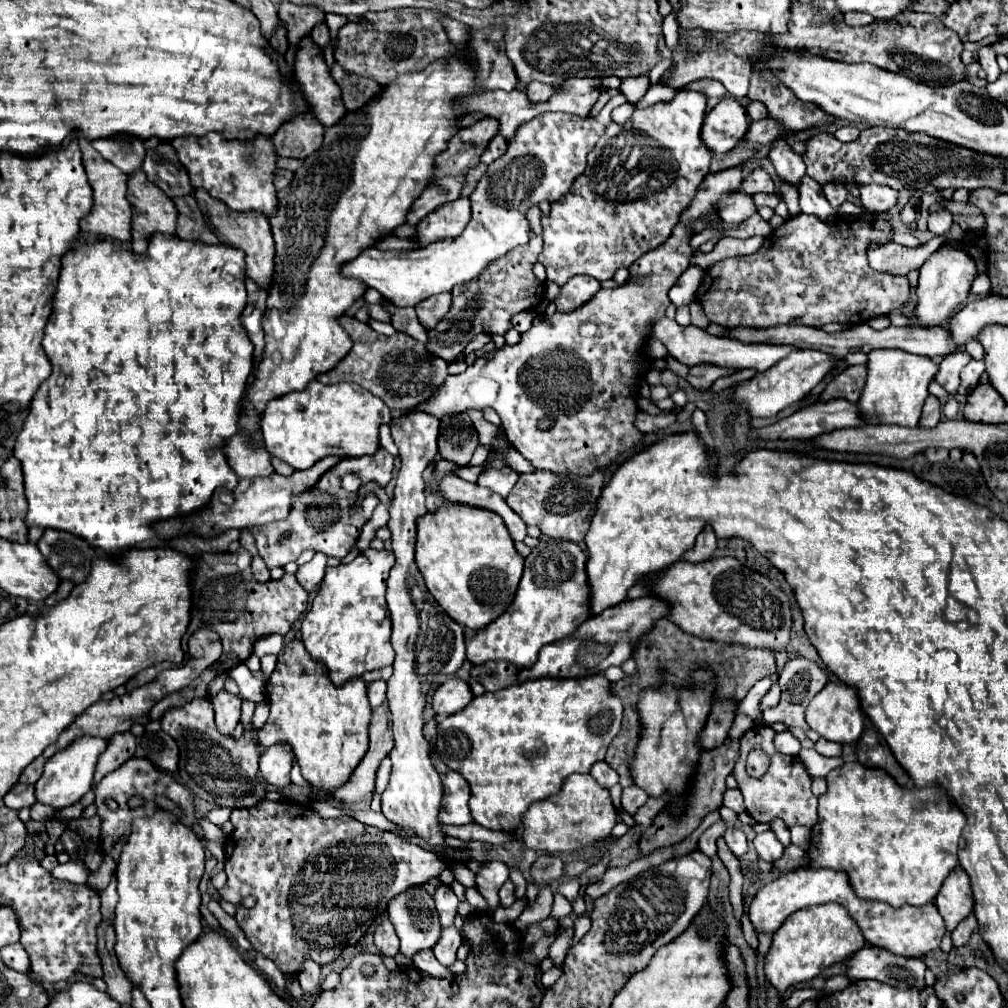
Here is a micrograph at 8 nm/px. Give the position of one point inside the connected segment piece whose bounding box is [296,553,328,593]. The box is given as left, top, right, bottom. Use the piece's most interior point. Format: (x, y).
(309, 576)

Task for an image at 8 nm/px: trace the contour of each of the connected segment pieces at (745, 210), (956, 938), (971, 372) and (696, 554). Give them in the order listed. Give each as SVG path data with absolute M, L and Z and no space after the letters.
M742 191L736 195L728 195L728 199L724 199L724 207L720 207L720 219L728 225L738 225L748 217L752 217L754 213L756 213L756 207L750 195Z
M968 915L968 919L964 919L964 921L952 931L952 945L954 945L954 947L964 945L974 929L976 929L976 917L974 917L974 915Z
M970 361L970 363L962 369L962 383L960 383L958 393L960 393L962 397L966 397L966 395L978 385L978 379L980 379L982 373L984 373L984 361Z
M704 527L702 533L696 537L696 545L692 549L688 549L682 555L682 559L690 561L690 563L700 563L700 561L710 559L714 549L716 549L716 535L714 535L712 527Z

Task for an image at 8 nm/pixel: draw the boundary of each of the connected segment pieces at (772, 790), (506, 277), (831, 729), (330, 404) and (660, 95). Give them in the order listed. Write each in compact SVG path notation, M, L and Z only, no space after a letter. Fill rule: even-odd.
M754 725L752 729L748 729L742 739L740 739L740 757L734 765L732 775L738 781L738 789L744 795L744 803L746 803L746 811L748 815L756 821L756 823L768 823L774 817L784 819L784 823L788 827L794 825L804 825L804 827L814 827L818 817L816 817L816 805L818 805L818 797L810 791L810 775L806 771L806 767L800 763L798 757L788 757L776 751L774 747L774 731L768 725ZM760 747L768 757L770 757L770 767L766 771L766 775L762 775L760 779L754 779L746 773L744 763L748 753Z
M530 235L530 241L524 245L524 247L516 247L512 251L508 251L504 257L492 261L476 279L468 281L468 283L462 283L462 285L456 285L452 289L452 311L448 313L448 319L442 319L432 331L428 331L428 353L434 355L434 357L440 357L444 359L446 363L452 363L456 361L456 357L466 349L466 345L470 343L470 339L476 335L476 333L500 333L504 335L512 325L510 325L510 317L514 313L520 313L520 311L530 311L534 307L538 307L538 303L544 301L544 283L540 283L534 273L532 273L532 265L536 263L538 255L542 251L542 237L540 235Z
M826 683L824 689L812 699L812 703L806 709L806 723L812 731L816 731L820 737L834 741L834 743L854 743L860 739L864 731L864 715L856 701L856 691L852 687L846 687L844 683Z
M310 381L302 391L292 391L268 401L260 425L270 455L286 461L294 469L308 469L326 455L374 455L380 447L378 425L390 421L392 411L382 403L382 399L376 399L376 395L360 385L322 385L318 381Z
M652 85L646 93L646 97L642 97L636 107L642 109L642 107L648 107L648 105L654 105L658 101L666 101L666 99L672 99L674 93L678 93L678 89L674 87L666 87L666 85Z

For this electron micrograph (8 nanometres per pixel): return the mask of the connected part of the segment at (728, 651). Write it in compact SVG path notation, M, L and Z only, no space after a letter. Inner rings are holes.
M664 619L654 625L652 633L644 635L640 639L640 645L634 653L634 661L638 665L636 675L626 675L622 681L612 683L612 693L622 697L624 703L624 719L622 719L622 729L616 735L616 739L610 743L606 751L606 763L612 765L612 769L620 775L620 785L628 787L632 785L632 759L636 753L636 745L640 741L642 733L642 723L638 715L638 699L640 693L650 689L650 687L660 687L662 681L674 683L676 687L686 687L686 683L692 683L692 673L698 669L708 669L714 673L714 683L716 689L712 693L712 703L720 699L734 699L740 701L748 693L748 689L764 679L776 673L776 659L772 651L760 651L760 649L744 649L744 647L728 647L726 643L710 643L704 639L696 639L688 633L684 633L680 627L676 627L672 621Z

